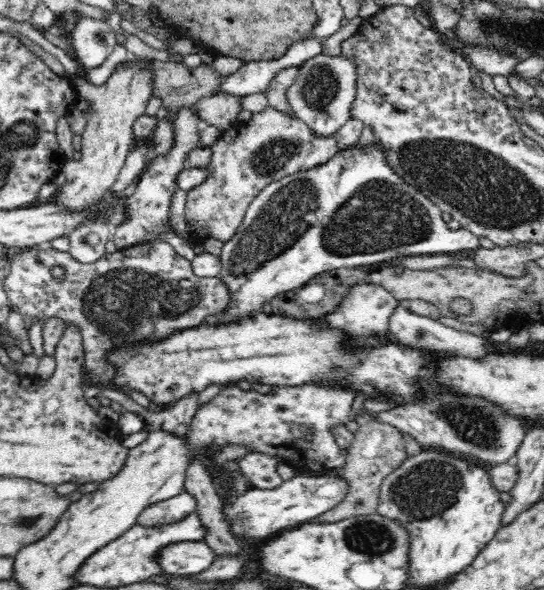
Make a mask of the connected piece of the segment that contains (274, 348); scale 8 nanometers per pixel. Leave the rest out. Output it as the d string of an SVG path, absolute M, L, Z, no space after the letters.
M257 313L239 325L201 325L197 329L177 331L173 337L155 345L143 343L123 347L113 351L109 361L117 367L115 387L123 389L129 385L158 405L170 405L191 391L203 391L211 383L227 385L241 379L267 385L305 385L309 381L319 381L323 385L333 381L333 387L351 387L359 393L369 393L369 397L395 399L401 405L415 397L423 377L429 373L423 369L423 355L419 351L401 349L393 341L369 353L351 351L343 347L343 339L341 331L319 329L313 321Z

